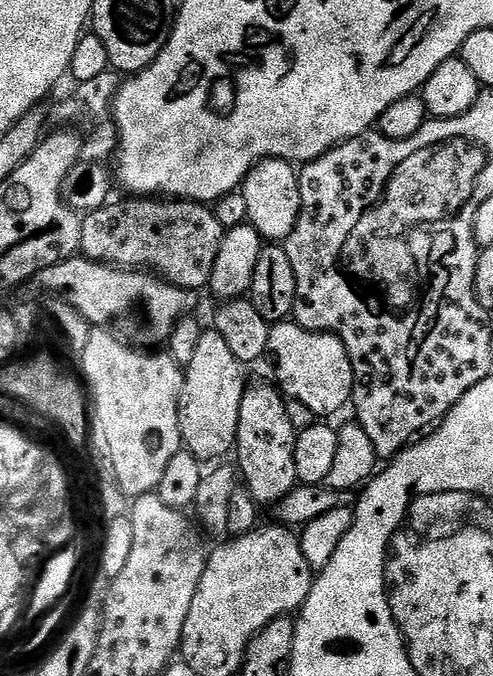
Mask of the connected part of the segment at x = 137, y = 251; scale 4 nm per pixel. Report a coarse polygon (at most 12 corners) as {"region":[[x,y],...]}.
{"region":[[199,201],[83,217],[81,253],[203,289],[226,231]]}

